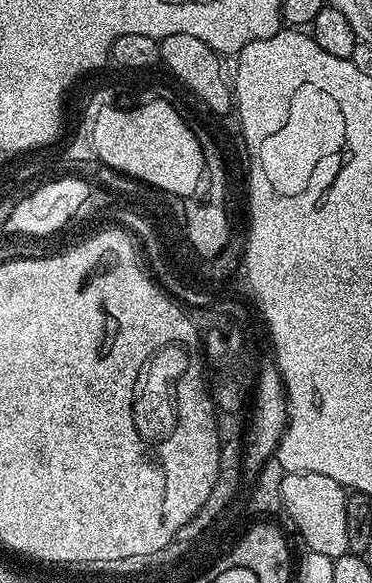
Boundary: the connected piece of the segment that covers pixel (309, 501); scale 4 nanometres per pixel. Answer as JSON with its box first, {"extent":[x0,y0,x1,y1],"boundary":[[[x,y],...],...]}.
{"extent":[281,471,349,559],"boundary":[[[291,471],[283,477],[281,505],[284,514],[289,514],[291,522],[297,526],[301,539],[308,550],[323,553],[323,557],[337,559],[349,550],[347,545],[347,501],[346,488],[323,473]]]}

